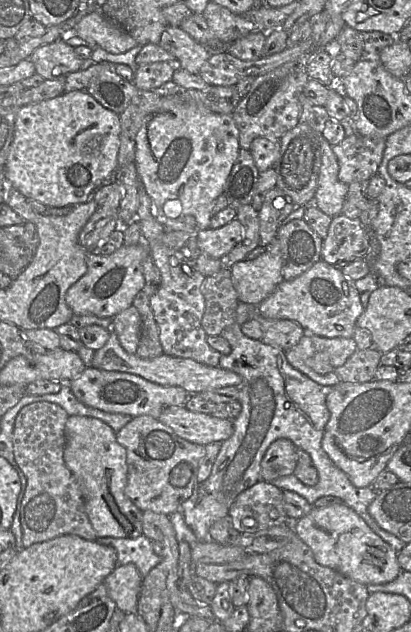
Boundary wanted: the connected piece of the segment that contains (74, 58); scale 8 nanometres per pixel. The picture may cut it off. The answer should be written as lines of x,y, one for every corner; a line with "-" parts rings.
62,39
38,47
29,59
34,64
36,73
45,80
88,68
88,63
76,54
75,48

